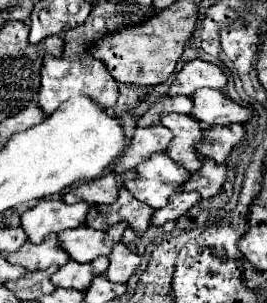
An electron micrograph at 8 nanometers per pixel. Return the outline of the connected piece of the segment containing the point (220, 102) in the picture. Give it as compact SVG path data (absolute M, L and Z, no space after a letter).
M199 89L195 91L193 99L193 111L191 115L205 123L207 127L211 125L229 125L229 123L247 123L251 119L251 109L241 107L221 91L213 89Z

